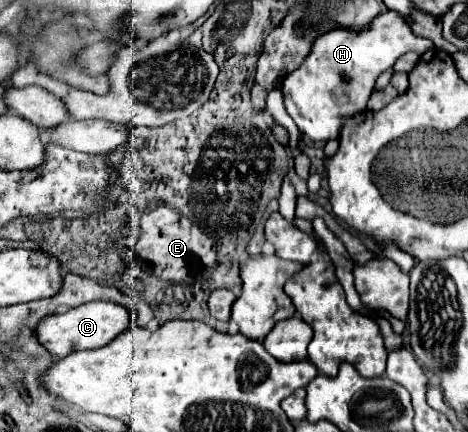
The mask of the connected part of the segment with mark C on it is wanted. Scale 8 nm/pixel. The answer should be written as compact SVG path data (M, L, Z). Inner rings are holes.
M94 301L94 303L84 303L80 307L74 307L66 313L56 313L56 315L46 315L40 319L36 325L36 339L40 345L50 351L50 355L56 357L66 357L70 351L80 351L80 349L98 349L106 343L110 343L116 335L120 335L124 329L132 325L132 315L126 311L126 307L110 301Z

